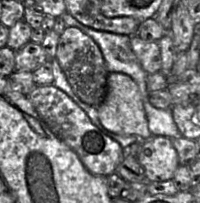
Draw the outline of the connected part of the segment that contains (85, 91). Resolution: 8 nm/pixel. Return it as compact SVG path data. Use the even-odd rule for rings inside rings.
M66 27L59 37L55 55L74 93L86 104L98 107L107 91L108 70L99 46L76 27Z

